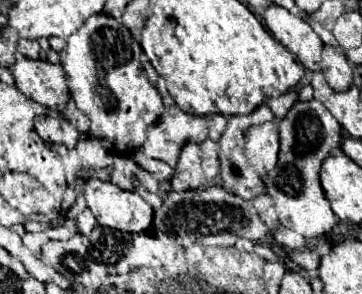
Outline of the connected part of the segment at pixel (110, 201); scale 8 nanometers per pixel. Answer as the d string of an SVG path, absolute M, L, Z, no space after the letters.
M102 180L86 184L86 204L96 214L100 226L120 232L144 232L154 216L154 208L136 192L122 192Z

